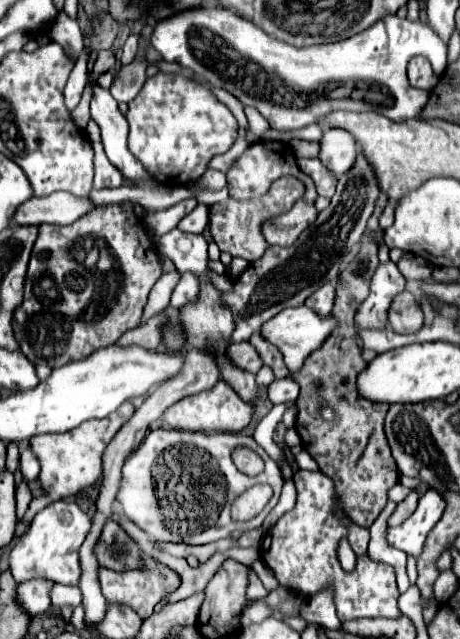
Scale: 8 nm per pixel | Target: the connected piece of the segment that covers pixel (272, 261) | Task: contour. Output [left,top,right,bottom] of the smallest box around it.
[221,151,381,343]

